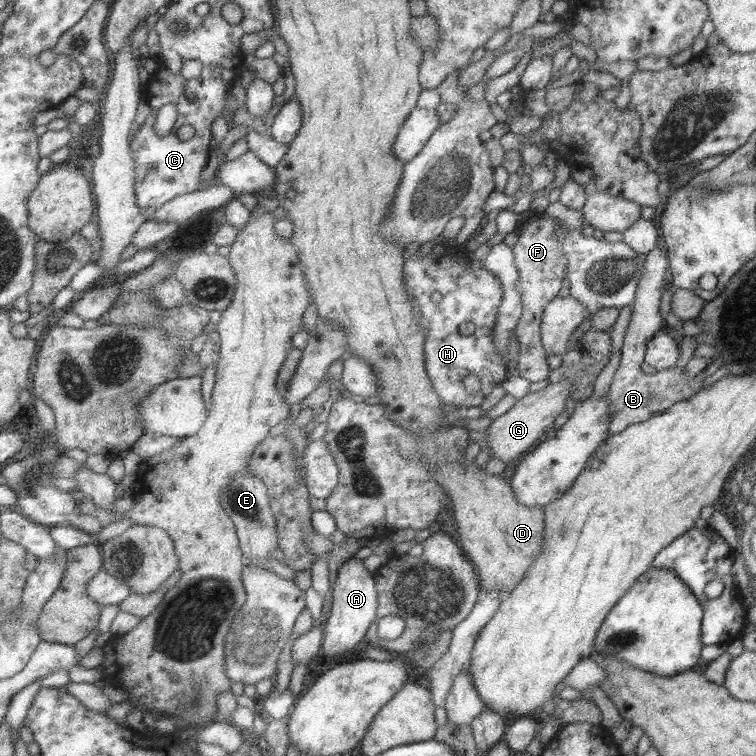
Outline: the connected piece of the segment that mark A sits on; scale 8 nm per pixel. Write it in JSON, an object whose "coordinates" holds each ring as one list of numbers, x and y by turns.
{"coordinates":[[352,557,344,562,334,582,333,602,330,615,324,623,325,640,322,646,328,656,343,656,349,652,357,652,361,648,361,642,366,639,367,630,379,617,378,582,361,561]]}

